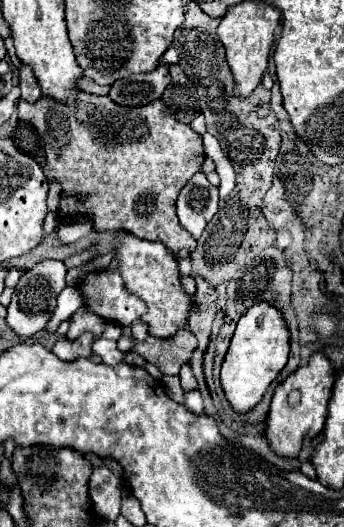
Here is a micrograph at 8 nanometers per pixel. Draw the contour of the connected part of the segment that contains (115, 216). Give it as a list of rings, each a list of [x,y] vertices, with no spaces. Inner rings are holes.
[[[78,92],[78,108],[68,108],[52,98],[40,98],[38,102],[20,102],[18,116],[30,122],[44,138],[46,166],[44,172],[50,182],[62,184],[60,212],[68,216],[90,218],[100,232],[124,228],[144,240],[160,240],[172,254],[188,248],[196,248],[196,240],[180,226],[176,216],[176,198],[182,186],[204,166],[202,136],[176,120],[162,100],[154,100],[140,108],[124,108],[114,104],[108,96],[94,96]]]

